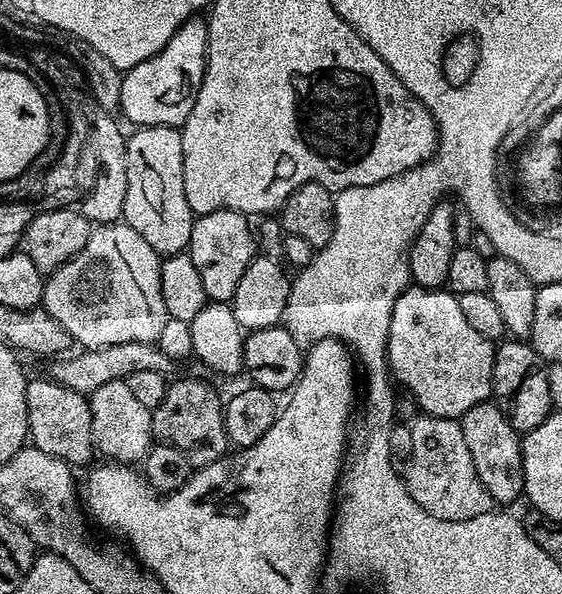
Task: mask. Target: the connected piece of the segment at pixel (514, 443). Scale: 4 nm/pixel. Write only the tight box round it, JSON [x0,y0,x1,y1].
[459,402,524,506]

